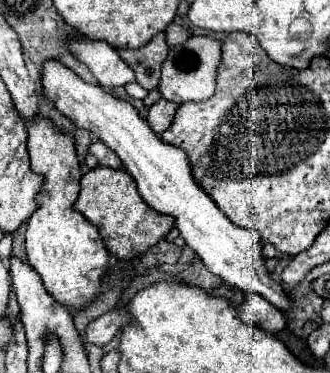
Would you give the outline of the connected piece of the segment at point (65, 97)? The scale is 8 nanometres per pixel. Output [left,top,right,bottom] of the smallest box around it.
[41,62,291,312]

